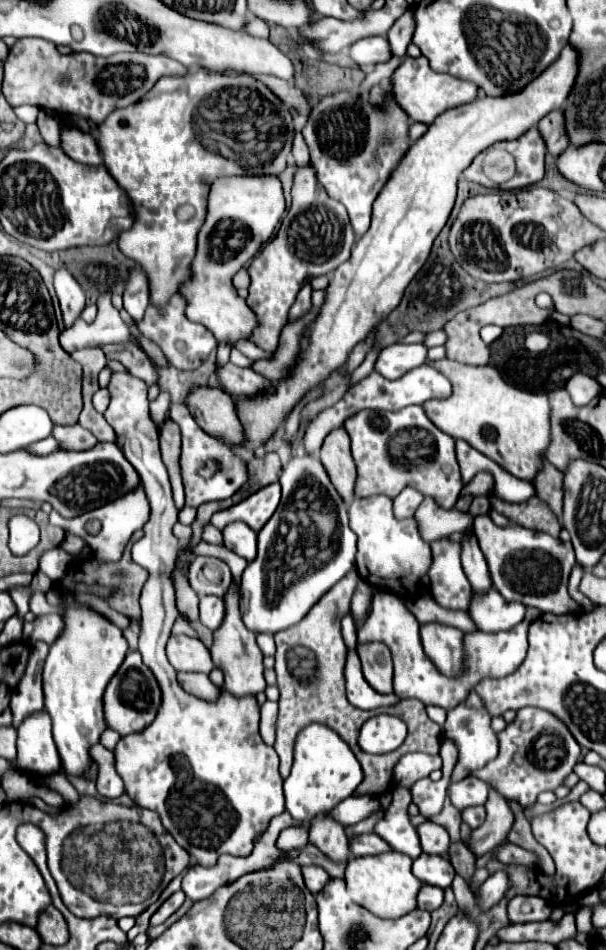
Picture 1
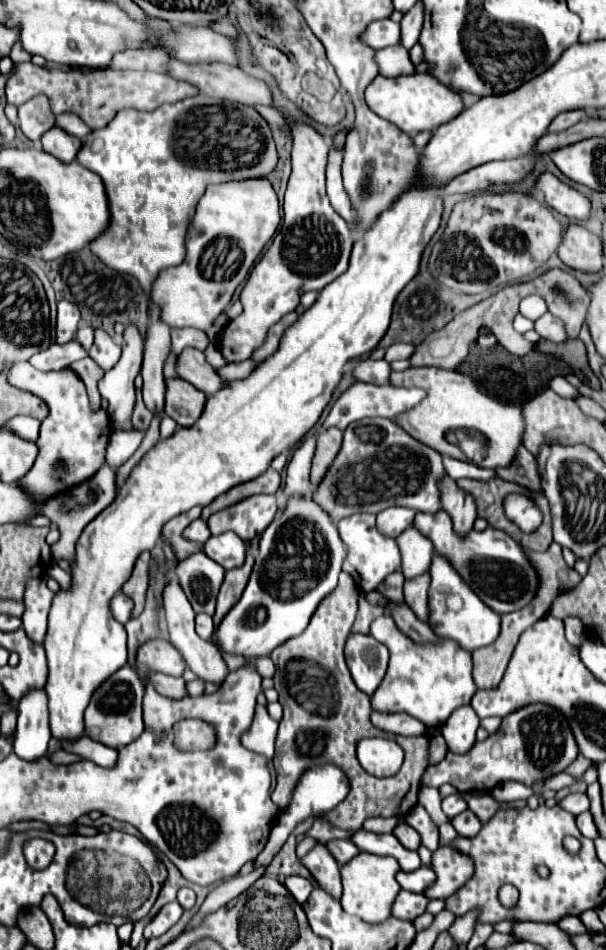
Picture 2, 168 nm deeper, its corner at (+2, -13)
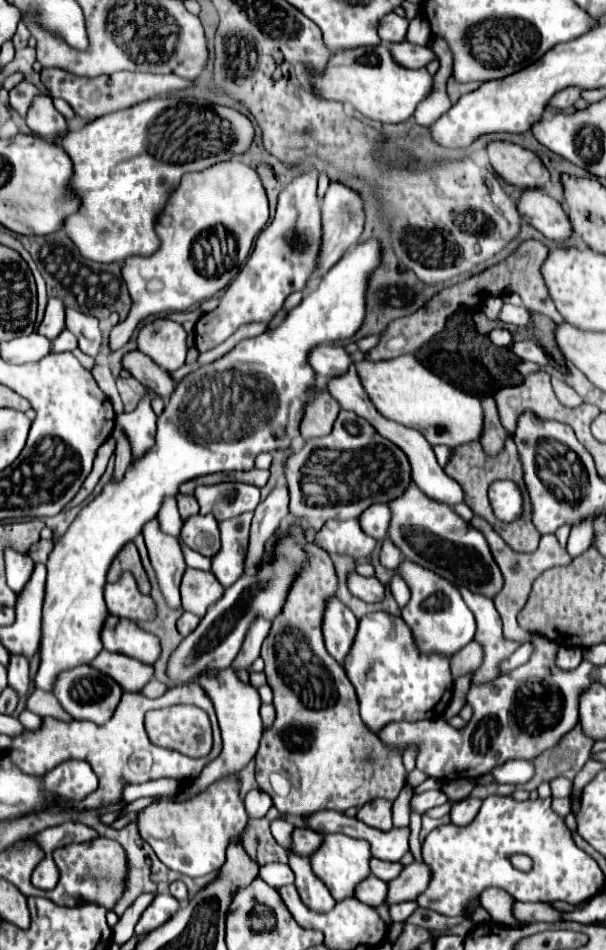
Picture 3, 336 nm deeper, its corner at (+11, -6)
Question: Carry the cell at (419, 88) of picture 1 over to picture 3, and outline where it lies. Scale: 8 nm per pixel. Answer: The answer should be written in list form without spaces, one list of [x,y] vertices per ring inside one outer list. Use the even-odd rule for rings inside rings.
[[[384,44],[334,54],[324,74],[314,78],[314,84],[322,98],[348,102],[364,116],[386,124],[406,122],[410,116],[414,116],[418,104],[424,98],[428,98],[430,92],[434,90],[434,78],[428,74],[426,68],[408,70],[398,66],[390,56],[388,46]]]

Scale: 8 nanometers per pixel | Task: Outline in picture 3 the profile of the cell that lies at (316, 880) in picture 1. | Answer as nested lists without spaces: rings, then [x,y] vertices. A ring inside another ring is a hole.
[[[266,864],[266,866],[260,866],[258,874],[272,888],[282,888],[282,886],[294,884],[294,872],[290,870],[288,864]]]

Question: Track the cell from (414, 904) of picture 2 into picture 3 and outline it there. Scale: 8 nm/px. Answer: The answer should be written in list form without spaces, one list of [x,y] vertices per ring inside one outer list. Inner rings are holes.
[[[370,876],[356,888],[356,898],[368,906],[384,906],[388,898],[388,884],[376,876]]]

